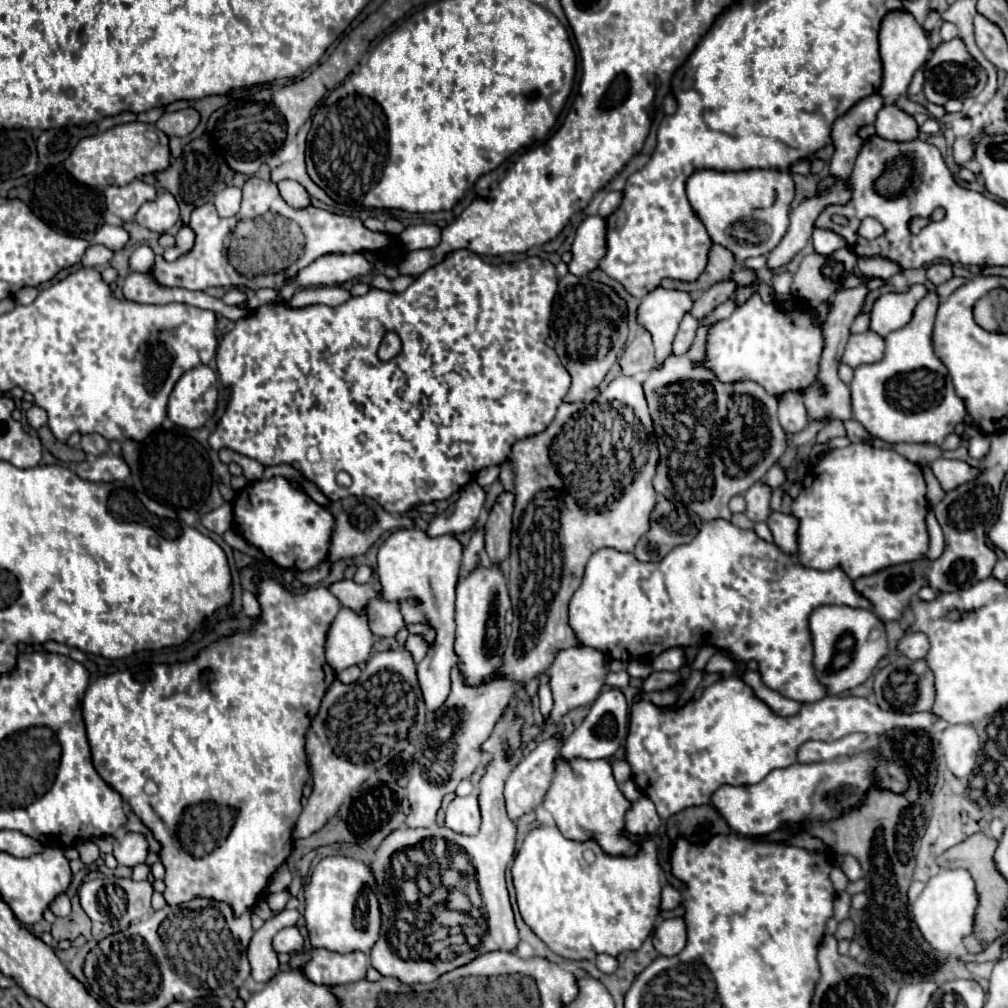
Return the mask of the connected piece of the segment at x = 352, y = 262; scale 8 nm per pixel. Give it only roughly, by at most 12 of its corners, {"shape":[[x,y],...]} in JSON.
{"shape":[[358,252],[326,254],[286,280],[278,296],[298,288],[334,286],[372,272]]}

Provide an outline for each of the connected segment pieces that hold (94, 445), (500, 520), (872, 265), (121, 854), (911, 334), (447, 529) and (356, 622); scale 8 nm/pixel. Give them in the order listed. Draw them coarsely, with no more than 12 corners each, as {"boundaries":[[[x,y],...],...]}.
{"boundaries":[[[86,434],[80,448],[90,456],[108,452],[108,440],[100,434]],[[502,492],[484,524],[492,564],[510,554],[514,496]],[[858,256],[862,276],[888,284],[902,272],[892,260]],[[122,830],[114,838],[114,856],[136,866],[148,856],[144,834]],[[938,294],[854,370],[872,436],[940,446],[964,420],[932,350]],[[476,482],[444,514],[426,534],[436,538],[472,530],[478,522],[484,490]],[[344,606],[328,630],[326,660],[336,672],[364,664],[374,634],[366,608]]]}

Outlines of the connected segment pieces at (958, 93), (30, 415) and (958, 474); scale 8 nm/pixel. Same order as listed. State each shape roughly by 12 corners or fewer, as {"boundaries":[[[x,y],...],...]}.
{"boundaries":[[[960,38],[942,42],[926,64],[934,104],[982,92],[984,68]],[[40,406],[26,412],[28,424],[36,430],[48,422]],[[962,460],[930,464],[944,490],[974,480],[980,472]]]}

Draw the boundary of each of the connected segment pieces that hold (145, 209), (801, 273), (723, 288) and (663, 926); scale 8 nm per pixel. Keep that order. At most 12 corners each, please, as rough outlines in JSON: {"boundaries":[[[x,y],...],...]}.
{"boundaries":[[[170,192],[140,206],[136,222],[168,232],[180,220]],[[808,254],[792,296],[812,308],[842,288],[856,256]],[[730,280],[710,286],[698,296],[692,316],[702,320],[736,290]],[[684,918],[662,920],[654,948],[676,956],[686,946]]]}

